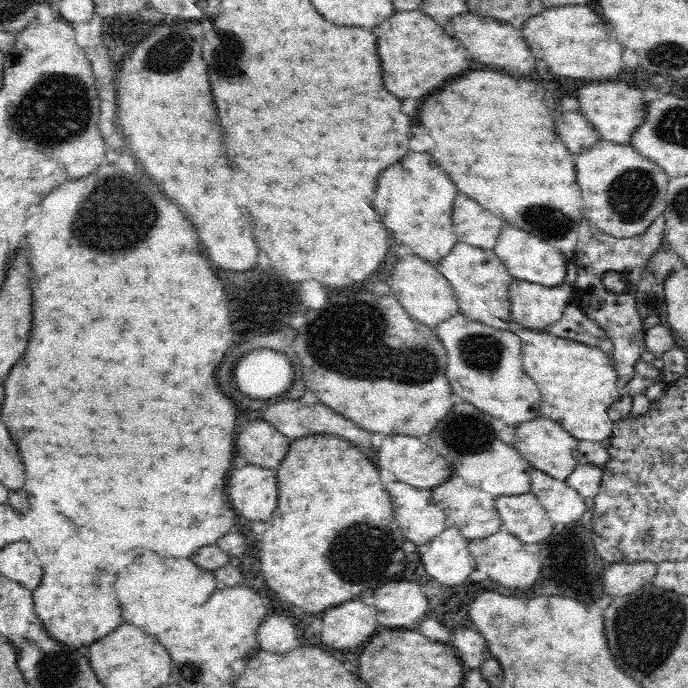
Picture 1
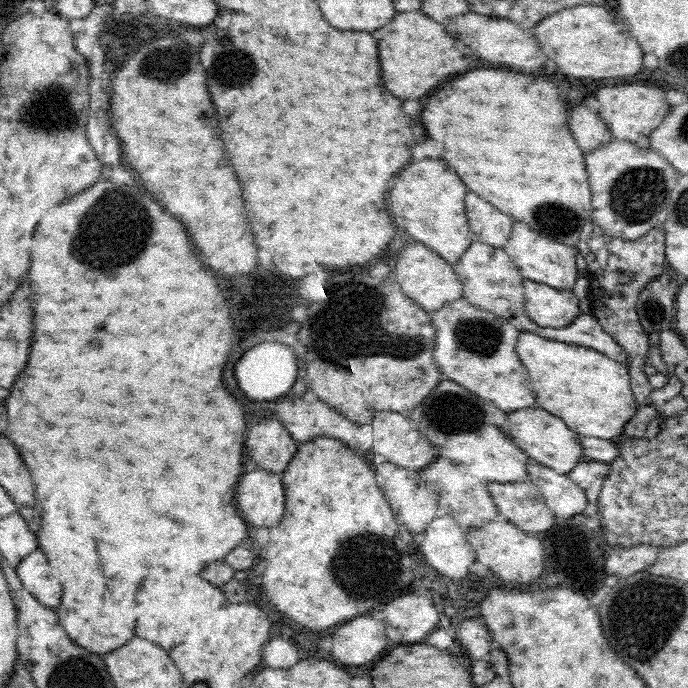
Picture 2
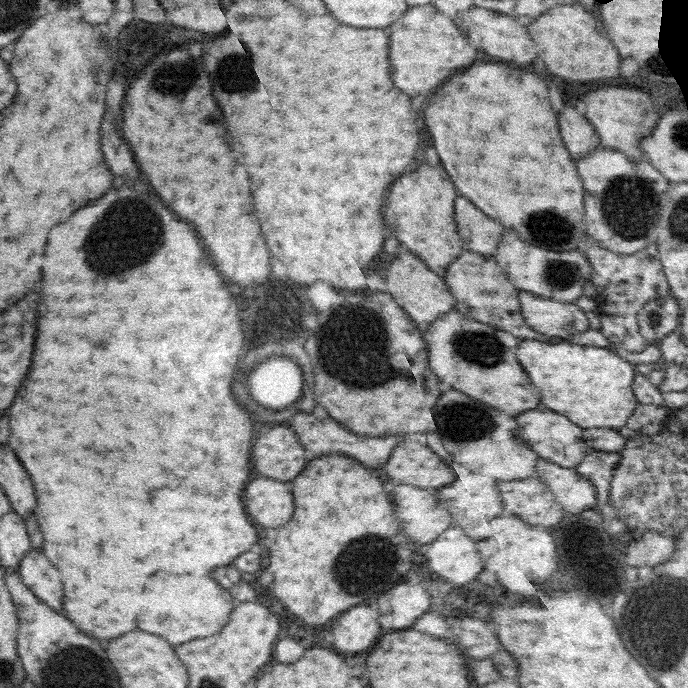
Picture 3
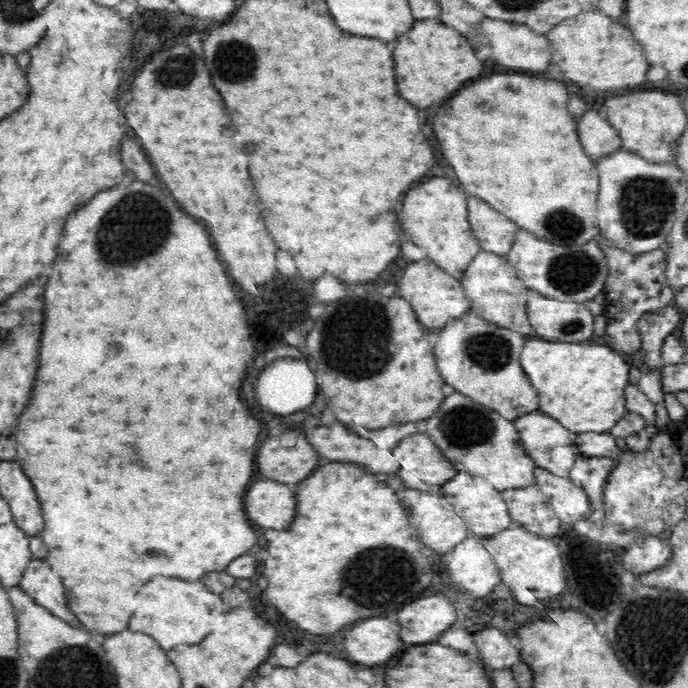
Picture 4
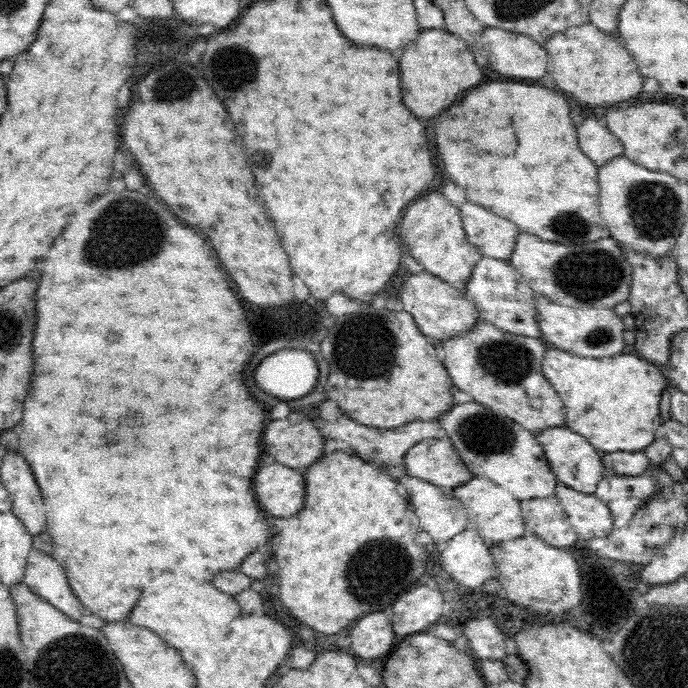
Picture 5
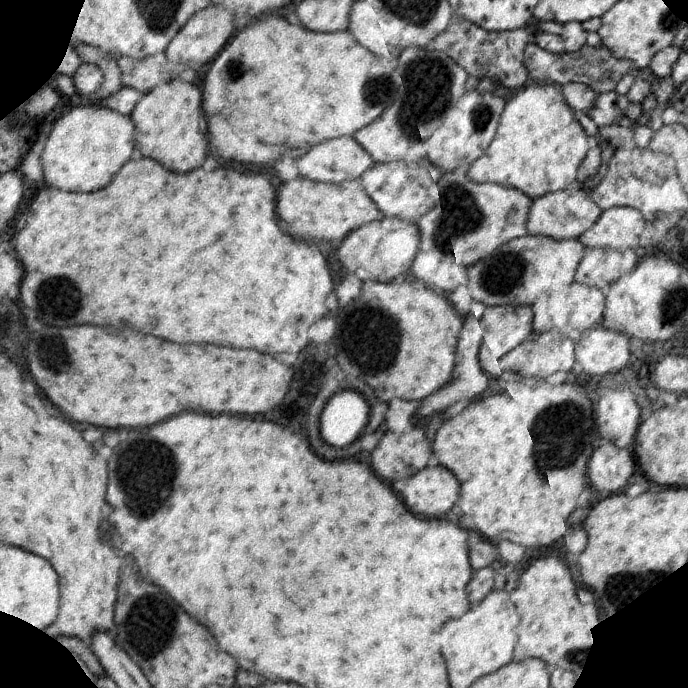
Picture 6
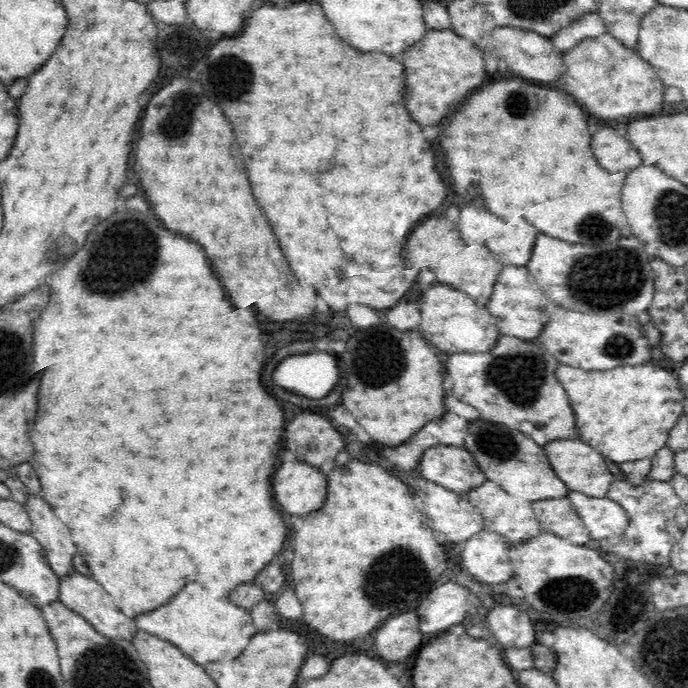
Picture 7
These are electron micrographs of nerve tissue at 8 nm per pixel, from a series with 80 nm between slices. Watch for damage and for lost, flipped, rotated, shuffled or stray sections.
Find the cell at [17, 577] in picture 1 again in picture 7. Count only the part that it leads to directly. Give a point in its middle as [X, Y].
[83, 595]

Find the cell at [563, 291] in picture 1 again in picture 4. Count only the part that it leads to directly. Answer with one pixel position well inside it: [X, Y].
[564, 322]

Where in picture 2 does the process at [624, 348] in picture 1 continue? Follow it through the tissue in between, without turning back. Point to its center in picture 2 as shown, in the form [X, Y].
[617, 270]

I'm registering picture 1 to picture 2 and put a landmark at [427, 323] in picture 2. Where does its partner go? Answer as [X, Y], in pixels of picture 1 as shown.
[435, 345]

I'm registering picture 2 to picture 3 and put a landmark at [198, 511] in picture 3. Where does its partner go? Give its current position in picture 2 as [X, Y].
[198, 510]

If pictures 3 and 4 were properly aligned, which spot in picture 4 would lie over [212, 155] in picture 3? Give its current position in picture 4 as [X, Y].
[209, 139]

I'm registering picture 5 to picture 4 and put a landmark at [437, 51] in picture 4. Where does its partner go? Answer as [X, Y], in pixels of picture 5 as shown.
[439, 57]

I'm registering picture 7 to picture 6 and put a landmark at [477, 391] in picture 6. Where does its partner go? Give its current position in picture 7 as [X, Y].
[393, 464]

